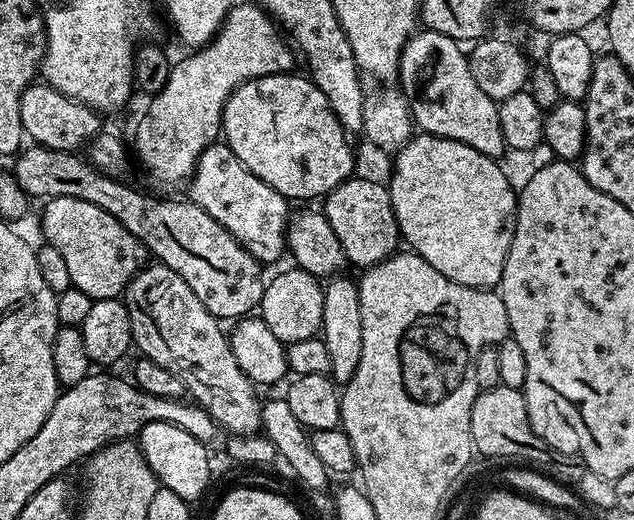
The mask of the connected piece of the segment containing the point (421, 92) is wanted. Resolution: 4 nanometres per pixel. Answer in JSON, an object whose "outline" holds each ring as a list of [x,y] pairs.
{"outline":[[[432,29],[416,31],[411,34],[399,60],[398,88],[407,98],[412,122],[422,132],[465,143],[486,157],[502,158],[505,146],[499,106],[477,87],[477,79],[473,79],[467,59],[464,46],[449,35],[441,35]]]}

